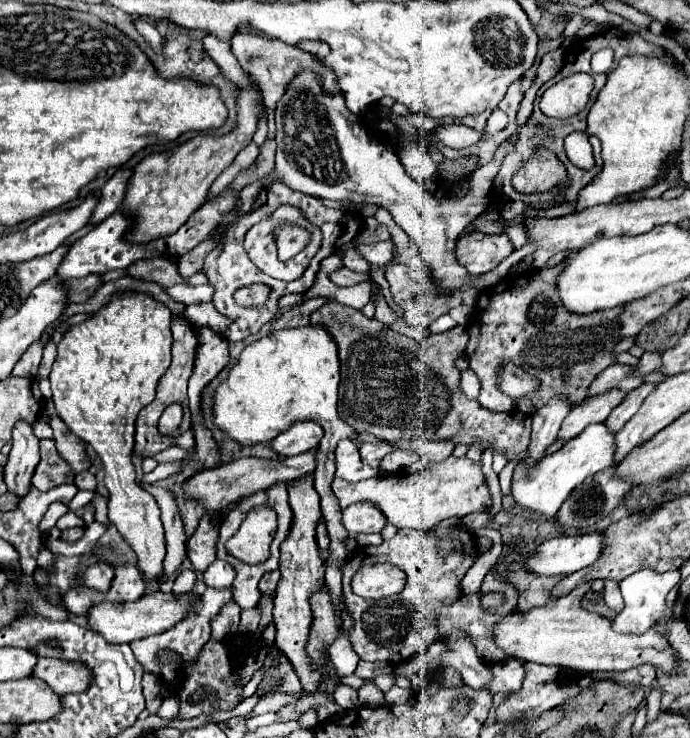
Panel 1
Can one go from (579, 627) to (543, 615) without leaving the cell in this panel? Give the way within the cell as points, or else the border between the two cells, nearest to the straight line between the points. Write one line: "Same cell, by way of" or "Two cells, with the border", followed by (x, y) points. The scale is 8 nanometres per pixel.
Same cell, by way of (556, 624)

